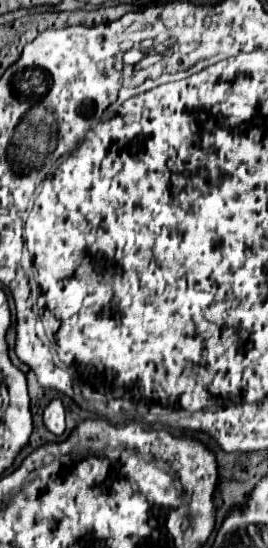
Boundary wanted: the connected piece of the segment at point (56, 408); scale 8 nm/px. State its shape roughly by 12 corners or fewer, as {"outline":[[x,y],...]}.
{"outline":[[52,400],[44,408],[44,424],[56,436],[64,432],[64,406]]}

